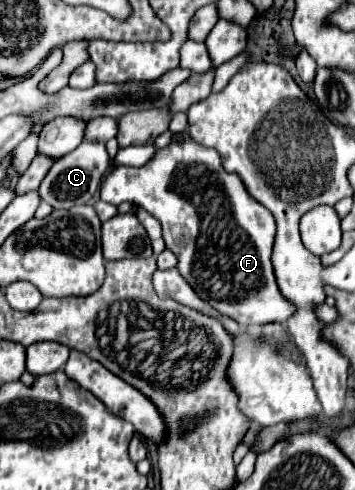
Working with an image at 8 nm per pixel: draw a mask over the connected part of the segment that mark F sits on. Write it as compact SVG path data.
M187 131L181 135L181 139L173 139L167 147L159 149L143 167L113 167L101 185L99 199L111 205L125 201L149 211L163 227L167 249L181 261L177 265L179 273L197 291L197 295L221 315L235 319L243 327L259 327L275 321L285 323L295 307L279 293L271 267L269 243L273 243L275 237L273 215L263 205L255 203L251 195L247 195L239 175L223 169L215 149L195 143Z

